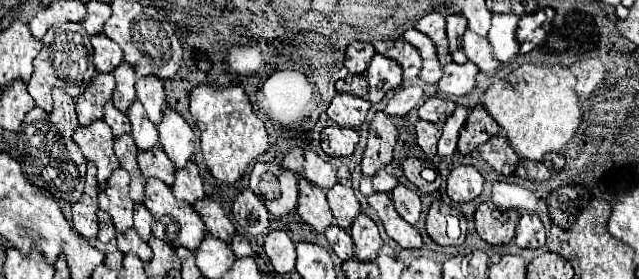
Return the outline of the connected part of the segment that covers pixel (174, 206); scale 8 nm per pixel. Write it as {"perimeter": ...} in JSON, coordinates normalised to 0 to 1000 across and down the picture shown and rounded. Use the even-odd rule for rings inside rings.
{"perimeter":[[[230,642],[227,663],[227,728],[224,728],[233,763],[239,771],[243,806],[239,814],[239,842],[252,864],[258,864],[261,878],[268,878],[271,892],[277,885],[290,885],[296,900],[308,900],[318,849],[321,849],[321,806],[315,792],[315,778],[305,763],[305,749],[299,735],[286,735],[286,720],[274,720],[268,677],[261,677],[261,663],[252,663],[249,642]]]}

